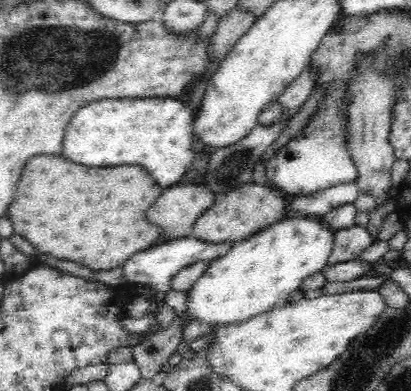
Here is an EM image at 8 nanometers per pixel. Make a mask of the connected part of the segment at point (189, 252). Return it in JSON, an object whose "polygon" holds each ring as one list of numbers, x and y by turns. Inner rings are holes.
{"polygon":[[194,236,184,237,176,240,169,240,160,245,155,244,146,250,140,250,130,256,126,262,124,262,122,269,124,277,126,277,127,283,133,286,150,285,152,290,157,292,156,300,160,306,166,306,163,303,163,297,165,292,171,290,170,282,172,278,182,270,182,268,197,264,198,262,211,263,213,260,222,257,224,253,234,243,207,243,206,241,198,240]]}

